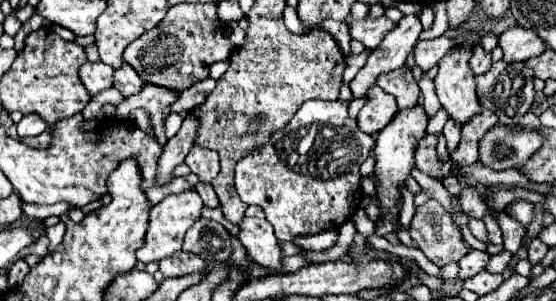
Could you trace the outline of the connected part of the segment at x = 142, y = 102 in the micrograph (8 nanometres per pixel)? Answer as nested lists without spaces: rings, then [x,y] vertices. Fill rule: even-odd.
[[[146,84],[144,90],[132,98],[122,100],[116,108],[118,108],[118,118],[128,118],[128,114],[136,108],[144,108],[150,116],[150,122],[154,126],[154,134],[158,144],[164,148],[168,138],[164,132],[164,120],[168,114],[172,114],[170,106],[176,102],[176,92],[174,90],[164,90],[160,86],[154,84]]]

